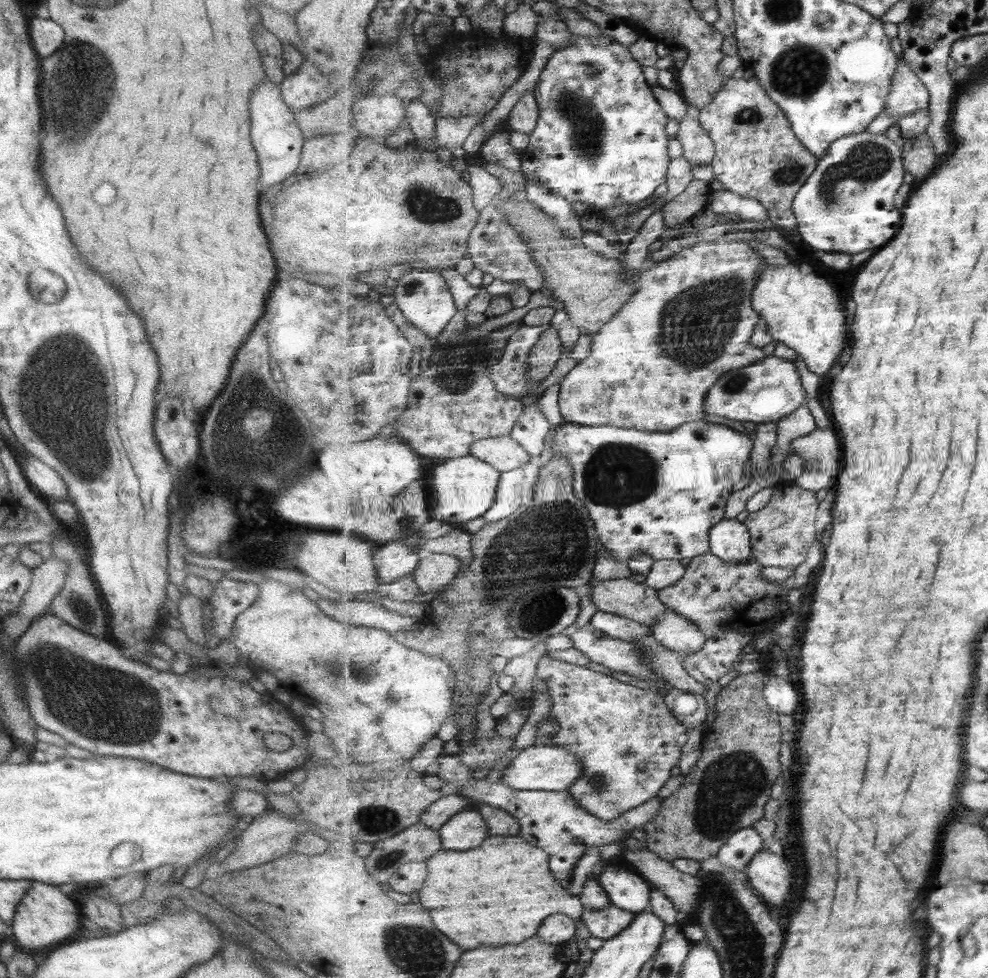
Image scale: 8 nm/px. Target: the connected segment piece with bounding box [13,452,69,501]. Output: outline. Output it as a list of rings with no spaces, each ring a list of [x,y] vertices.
[[[15,452],[13,453],[18,466],[22,469],[23,476],[30,482],[39,496],[62,501],[69,500],[66,484],[62,482],[57,472],[54,472],[34,456],[23,455],[19,457]]]

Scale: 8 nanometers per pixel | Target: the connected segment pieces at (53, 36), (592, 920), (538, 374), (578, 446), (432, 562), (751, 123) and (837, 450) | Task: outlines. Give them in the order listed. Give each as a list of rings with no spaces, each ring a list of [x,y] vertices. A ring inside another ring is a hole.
[[[33,16],[29,23],[30,39],[39,59],[57,50],[64,38],[63,29],[52,20]]]
[[[611,905],[605,910],[586,910],[581,917],[586,922],[591,936],[609,940],[632,926],[636,915]]]
[[[549,328],[547,332],[543,332],[541,339],[532,350],[528,360],[530,362],[530,377],[540,384],[553,372],[555,364],[563,357],[560,330]]]
[[[703,419],[685,423],[681,428],[669,432],[647,432],[636,428],[619,428],[613,425],[585,426],[572,422],[562,422],[556,425],[552,450],[554,456],[564,456],[573,469],[574,495],[588,509],[596,529],[600,534],[600,542],[608,548],[615,560],[632,562],[638,554],[648,554],[657,560],[681,560],[681,558],[695,558],[710,552],[710,532],[715,524],[726,518],[726,506],[733,494],[733,486],[745,478],[746,467],[754,449],[754,440],[743,435],[725,424],[713,424]]]
[[[425,553],[421,556],[413,577],[420,588],[420,594],[437,592],[446,587],[460,569],[460,562],[452,554]]]
[[[755,76],[749,79],[729,78],[726,85],[718,92],[716,99],[699,111],[703,128],[715,141],[715,160],[710,164],[713,168],[713,178],[720,181],[726,191],[739,194],[743,198],[759,200],[769,213],[770,226],[782,232],[797,228],[794,201],[797,193],[818,167],[819,160],[797,138],[788,116],[768,92],[765,92],[760,80]]]
[[[834,428],[813,430],[811,434],[791,440],[791,447],[802,459],[804,471],[819,468],[835,480],[840,476],[843,465],[843,449],[840,435]]]

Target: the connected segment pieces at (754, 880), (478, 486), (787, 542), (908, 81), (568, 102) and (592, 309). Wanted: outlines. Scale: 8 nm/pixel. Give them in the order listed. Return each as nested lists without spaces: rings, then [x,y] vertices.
[[[771,850],[759,851],[747,867],[748,880],[771,908],[781,908],[793,888],[793,874],[787,864],[787,856]]]
[[[469,455],[446,459],[434,468],[432,488],[436,491],[434,518],[444,523],[466,523],[481,518],[496,503],[502,473],[488,462]]]
[[[775,488],[769,504],[759,512],[752,512],[744,523],[748,526],[752,542],[752,556],[765,567],[797,568],[807,560],[807,552],[817,538],[817,494],[806,488]]]
[[[901,54],[885,101],[885,112],[902,119],[916,110],[930,108],[930,92]]]
[[[603,34],[599,37],[574,35],[568,46],[561,50],[555,49],[534,87],[540,115],[535,130],[531,132],[528,138],[528,146],[520,153],[522,172],[526,176],[530,176],[532,180],[540,182],[551,193],[561,194],[561,197],[565,197],[571,205],[576,202],[587,205],[588,212],[586,214],[596,219],[601,219],[599,215],[603,215],[605,211],[609,211],[617,205],[639,205],[644,203],[645,200],[655,196],[657,188],[667,182],[667,172],[669,172],[669,164],[671,164],[671,156],[669,156],[670,137],[667,135],[669,116],[654,95],[652,87],[647,83],[641,65],[643,64],[633,58],[633,53],[629,50],[629,47],[619,44],[614,38]]]
[[[511,198],[509,201],[499,201],[495,204],[497,208],[503,208],[507,212],[511,226],[525,240],[525,244],[533,248],[532,256],[543,268],[545,282],[564,303],[568,324],[594,338],[636,294],[639,276],[630,277],[625,272],[625,264],[621,260],[605,258],[578,240],[566,239],[563,231],[555,225],[555,221],[543,210],[534,208],[529,201],[515,204]]]

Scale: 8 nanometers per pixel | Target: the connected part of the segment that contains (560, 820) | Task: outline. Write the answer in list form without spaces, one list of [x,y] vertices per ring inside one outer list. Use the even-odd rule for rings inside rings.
[[[441,753],[438,757],[437,776],[449,784],[458,786],[457,793],[471,802],[481,802],[494,808],[501,808],[513,815],[520,825],[520,837],[529,844],[544,848],[550,856],[550,869],[559,881],[574,878],[574,871],[587,851],[594,846],[624,842],[631,836],[634,828],[644,828],[661,811],[664,799],[653,797],[641,807],[629,810],[625,815],[609,823],[577,806],[576,798],[567,791],[522,791],[515,790],[501,780],[496,783],[473,778],[473,769],[467,766],[460,756]]]

